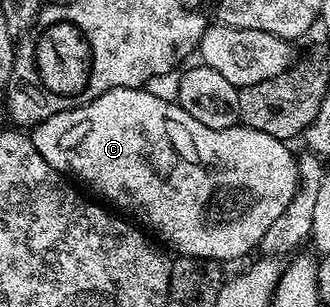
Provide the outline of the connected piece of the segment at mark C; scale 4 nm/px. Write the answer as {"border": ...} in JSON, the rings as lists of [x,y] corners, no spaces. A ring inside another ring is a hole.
{"border":[[[115,87],[86,105],[54,113],[46,121],[31,128],[30,138],[34,149],[42,153],[44,160],[54,170],[65,177],[71,177],[77,184],[85,183],[93,191],[91,192],[93,196],[101,195],[96,197],[103,200],[105,204],[111,205],[117,212],[131,217],[141,228],[151,232],[161,244],[169,243],[176,250],[174,252],[190,258],[225,261],[224,259],[240,259],[247,251],[255,252],[266,229],[270,229],[270,225],[274,225],[274,221],[282,217],[282,211],[290,205],[290,201],[296,195],[296,188],[300,185],[298,159],[295,154],[292,156],[292,151],[288,148],[291,146],[285,140],[275,139],[270,137],[270,133],[262,133],[258,129],[250,129],[243,125],[226,129],[210,129],[202,125],[202,121],[194,121],[194,117],[190,117],[190,113],[186,113],[186,109],[182,109],[179,103],[154,97],[153,93],[139,87]]]}

